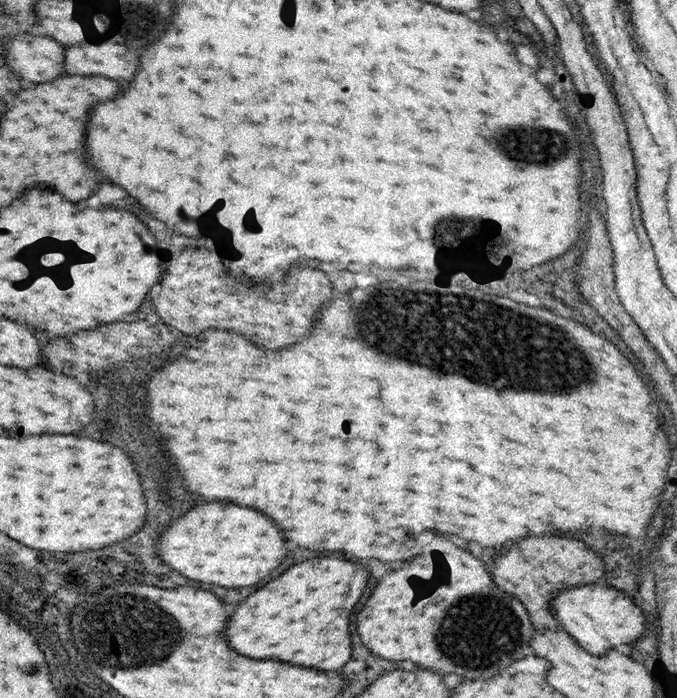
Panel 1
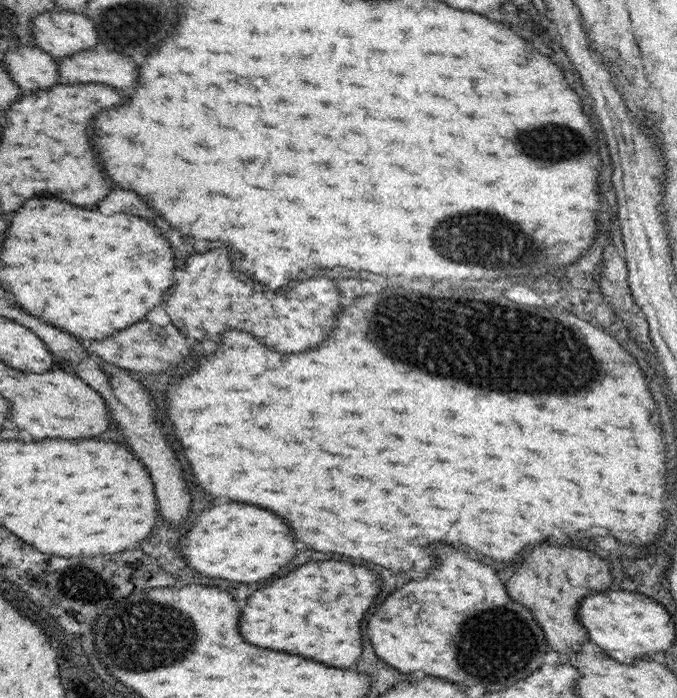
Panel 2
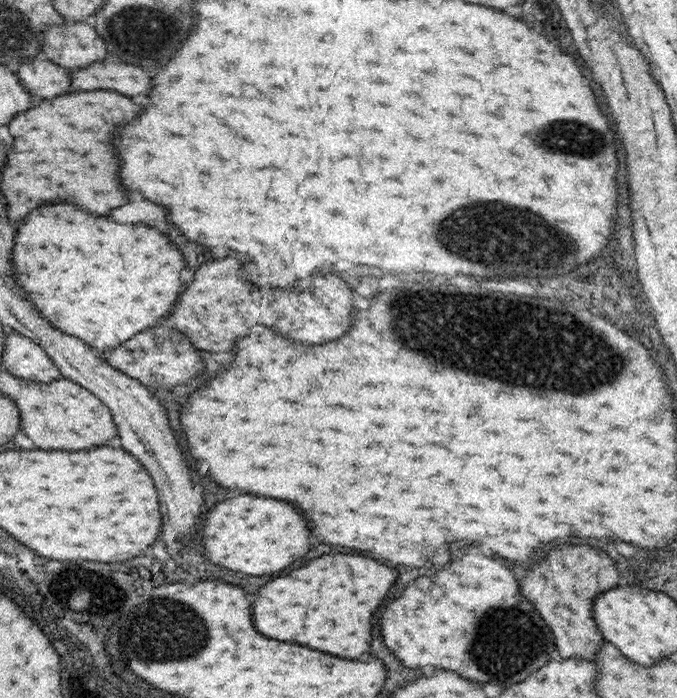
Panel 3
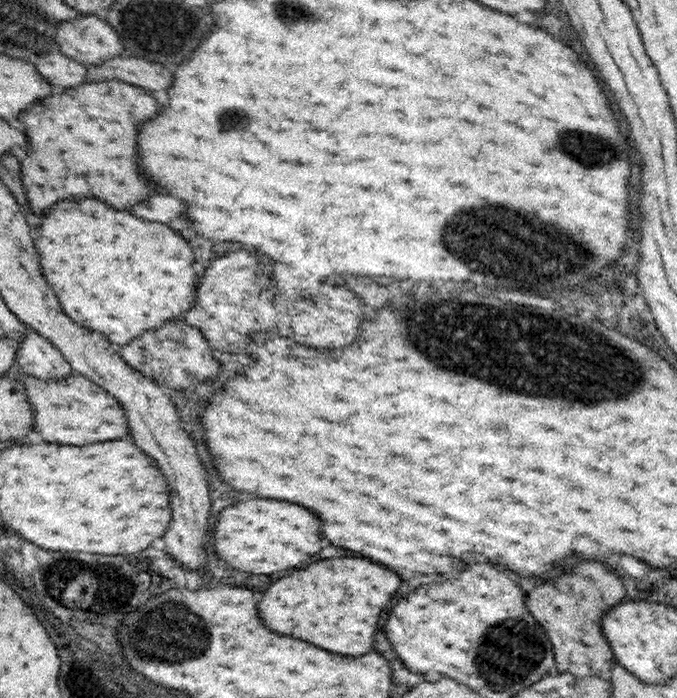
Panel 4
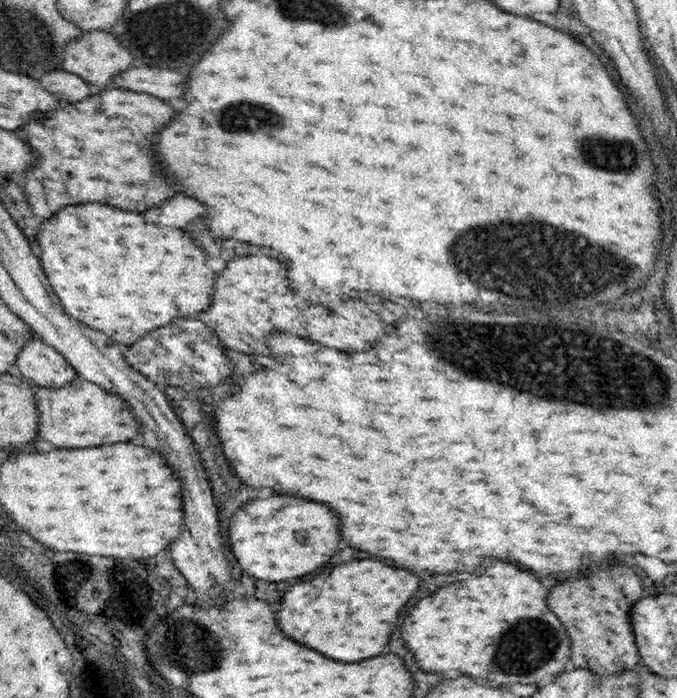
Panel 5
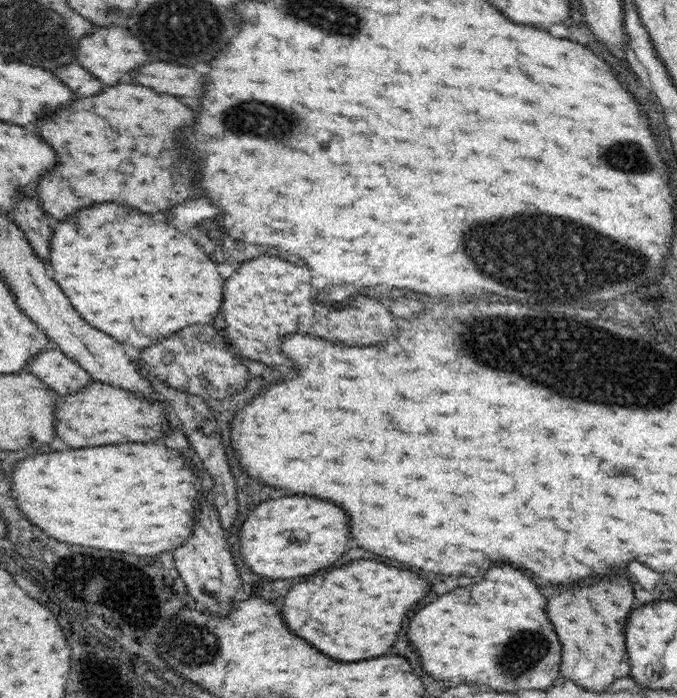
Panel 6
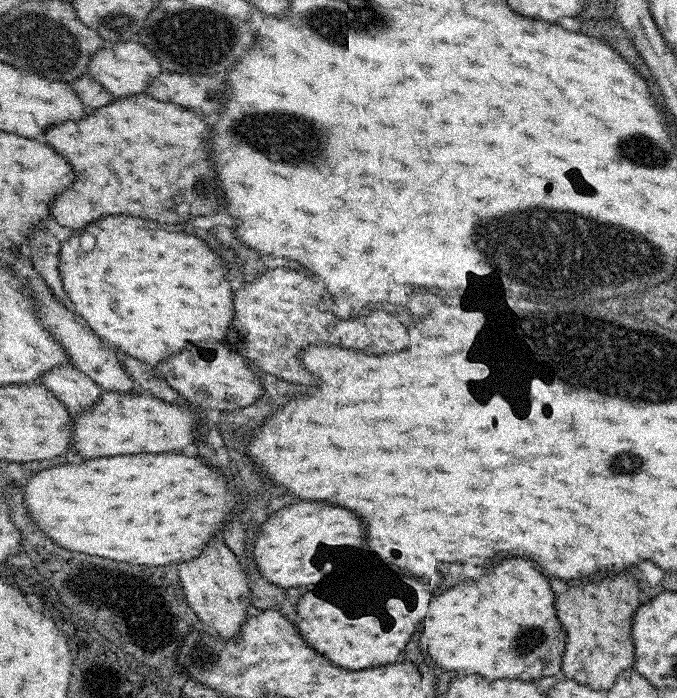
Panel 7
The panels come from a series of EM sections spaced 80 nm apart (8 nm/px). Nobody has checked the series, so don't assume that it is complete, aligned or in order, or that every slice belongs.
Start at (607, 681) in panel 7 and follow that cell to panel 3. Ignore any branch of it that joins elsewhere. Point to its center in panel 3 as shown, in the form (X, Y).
(563, 589)

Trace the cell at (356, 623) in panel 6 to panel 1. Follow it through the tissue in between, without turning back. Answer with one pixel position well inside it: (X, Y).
(305, 615)

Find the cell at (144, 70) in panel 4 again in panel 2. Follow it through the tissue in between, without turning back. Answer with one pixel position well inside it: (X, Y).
(115, 70)

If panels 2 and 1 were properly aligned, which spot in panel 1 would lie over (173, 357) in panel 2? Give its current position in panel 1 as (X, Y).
(171, 354)

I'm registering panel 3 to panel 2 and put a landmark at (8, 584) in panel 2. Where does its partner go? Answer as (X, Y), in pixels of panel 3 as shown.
(6, 591)

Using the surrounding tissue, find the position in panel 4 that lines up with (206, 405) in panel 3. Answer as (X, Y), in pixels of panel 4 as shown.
(209, 400)

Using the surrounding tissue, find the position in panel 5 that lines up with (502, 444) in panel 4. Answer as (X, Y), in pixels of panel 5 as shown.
(513, 445)

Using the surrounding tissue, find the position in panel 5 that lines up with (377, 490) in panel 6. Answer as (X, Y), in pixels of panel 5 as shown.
(383, 491)

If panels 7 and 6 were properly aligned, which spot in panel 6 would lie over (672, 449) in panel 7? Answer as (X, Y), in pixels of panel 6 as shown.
(673, 459)

